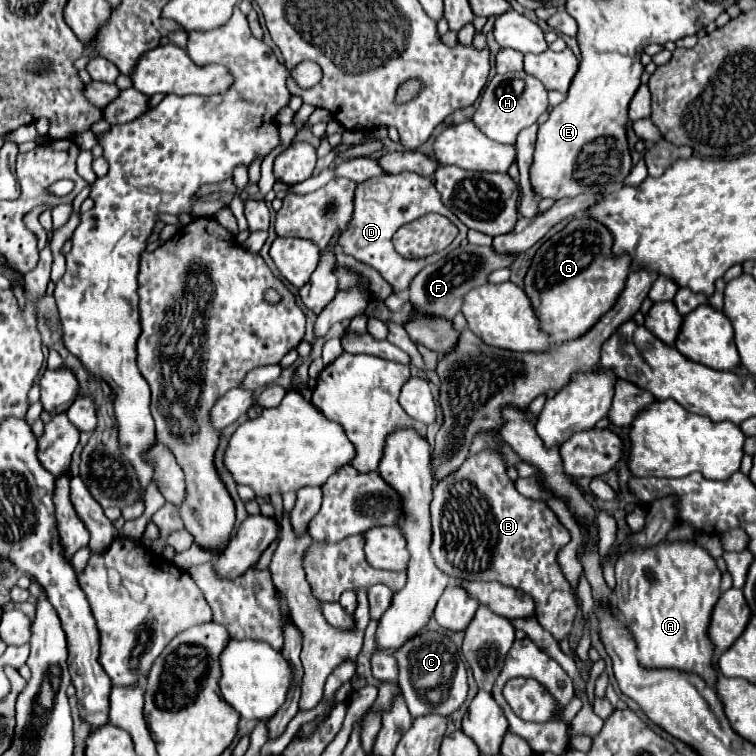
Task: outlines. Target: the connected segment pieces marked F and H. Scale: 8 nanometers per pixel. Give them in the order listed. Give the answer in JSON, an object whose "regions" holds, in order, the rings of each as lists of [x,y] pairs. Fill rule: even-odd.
{"regions":[[[[462,244],[460,248],[452,250],[442,260],[438,260],[436,264],[422,268],[422,272],[410,284],[410,302],[422,314],[454,318],[462,308],[462,300],[464,300],[466,292],[470,292],[476,286],[488,284],[488,276],[494,270],[510,268],[514,260],[516,260],[516,256],[498,256],[498,252],[494,252],[490,246]]],[[[524,70],[508,72],[508,74],[496,74],[488,82],[480,98],[480,106],[472,120],[490,140],[496,140],[502,144],[514,144],[518,132],[532,126],[546,108],[548,108],[548,90],[542,86],[538,78],[530,76]]]]}

